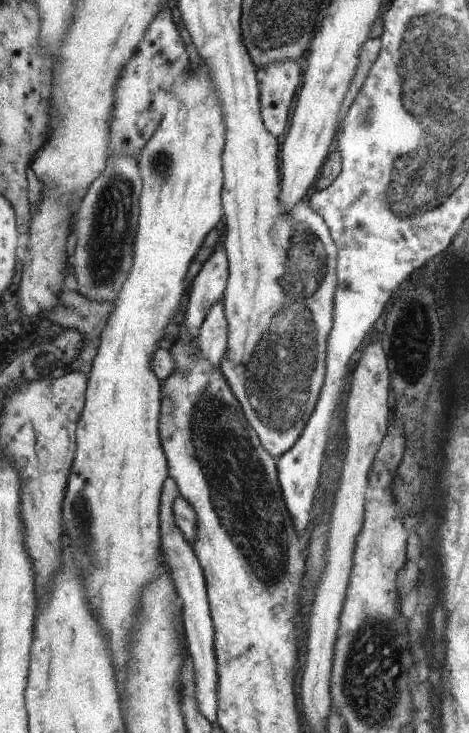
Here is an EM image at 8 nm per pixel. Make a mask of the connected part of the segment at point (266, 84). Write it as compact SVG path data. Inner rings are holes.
M299 60L268 64L256 72L260 112L266 130L280 138L288 130L292 100L302 84Z

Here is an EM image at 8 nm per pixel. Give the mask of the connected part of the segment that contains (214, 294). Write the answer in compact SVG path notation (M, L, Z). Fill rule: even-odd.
M221 244L212 256L203 262L200 272L196 274L191 290L187 292L187 306L182 328L188 330L192 338L197 338L200 326L204 322L206 310L224 298L228 282L228 259Z

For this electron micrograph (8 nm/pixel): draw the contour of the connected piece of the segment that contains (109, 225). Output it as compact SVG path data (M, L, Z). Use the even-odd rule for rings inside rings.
M109 154L104 172L89 186L77 210L77 220L74 221L75 247L71 278L78 294L98 302L116 302L116 296L126 284L134 260L141 190L138 158L128 154Z

